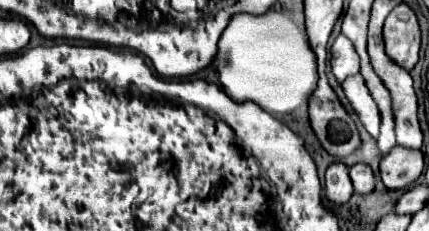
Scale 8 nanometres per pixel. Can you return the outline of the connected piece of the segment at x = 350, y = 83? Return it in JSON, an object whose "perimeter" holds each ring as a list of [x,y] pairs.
{"perimeter":[[[361,74],[349,76],[341,86],[343,86],[353,110],[359,114],[365,130],[373,138],[377,138],[379,136],[379,126],[381,126],[381,114],[377,110],[377,104],[373,102],[373,96],[369,94],[369,88],[365,86],[365,80],[361,78]]]}

